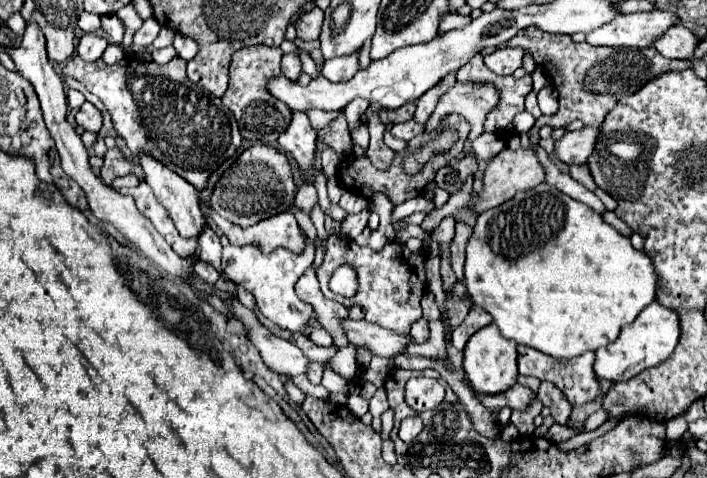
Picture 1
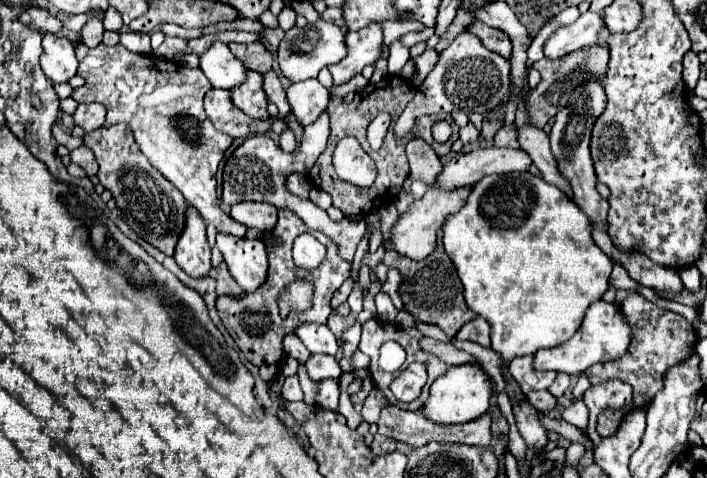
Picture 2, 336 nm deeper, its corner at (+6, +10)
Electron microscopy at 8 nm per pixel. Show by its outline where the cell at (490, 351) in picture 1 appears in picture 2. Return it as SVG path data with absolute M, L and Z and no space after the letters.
M461 364L449 368L443 376L439 376L431 384L431 396L423 406L423 412L433 422L461 424L485 414L491 406L491 398L493 398L493 382L489 374L479 364Z

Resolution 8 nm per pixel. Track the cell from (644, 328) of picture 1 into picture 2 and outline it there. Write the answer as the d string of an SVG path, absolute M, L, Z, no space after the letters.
M597 300L585 312L585 322L581 324L581 330L577 330L577 334L569 342L555 346L555 348L543 348L543 350L535 352L535 368L567 372L567 374L581 374L597 362L611 362L611 360L623 358L629 352L631 340L633 340L633 328L631 328L629 320L625 318L621 306L615 302Z

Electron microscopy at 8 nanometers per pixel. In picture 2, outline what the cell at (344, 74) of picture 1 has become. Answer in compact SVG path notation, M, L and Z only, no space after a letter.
M311 78L311 80L291 84L287 88L287 98L291 104L291 112L297 116L297 120L303 126L307 126L315 122L315 118L327 106L329 90L317 78Z

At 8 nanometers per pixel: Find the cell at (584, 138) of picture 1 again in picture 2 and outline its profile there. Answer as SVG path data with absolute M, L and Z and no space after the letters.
M479 148L469 154L459 154L443 166L437 184L445 190L475 184L489 174L509 174L529 170L533 160L525 150L513 148Z

